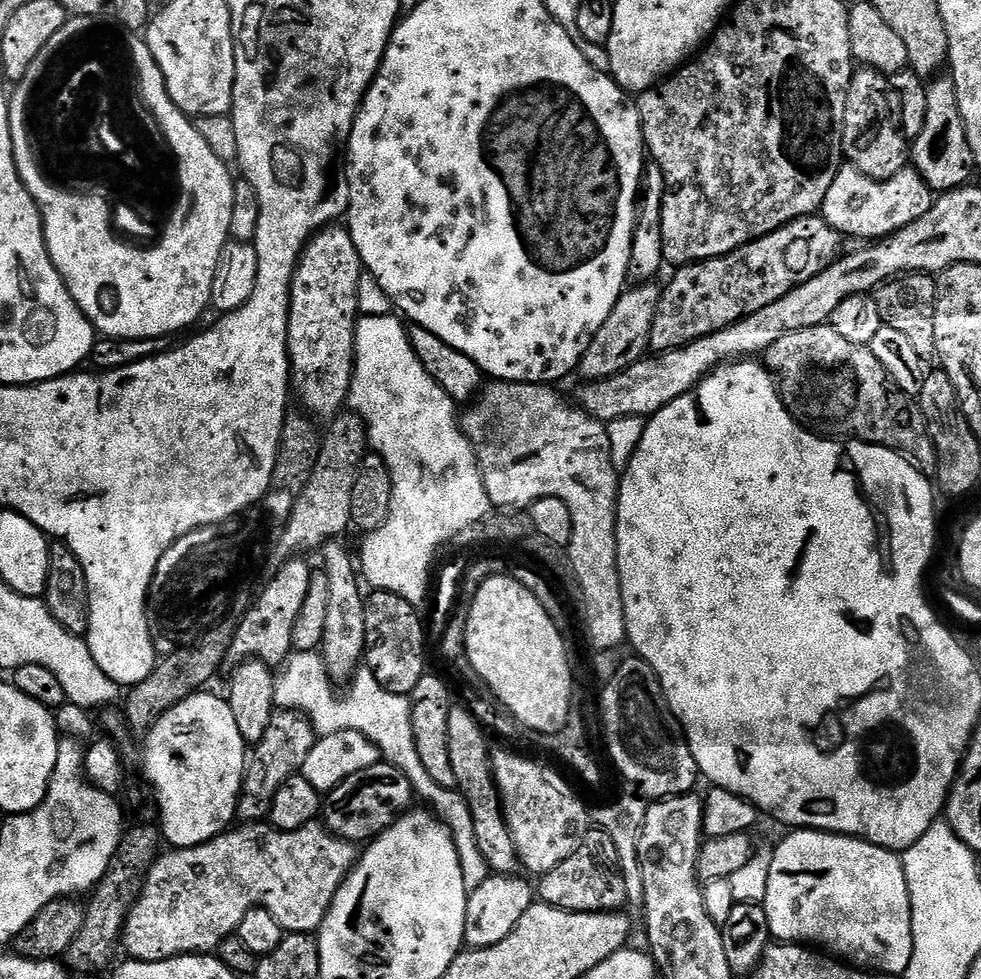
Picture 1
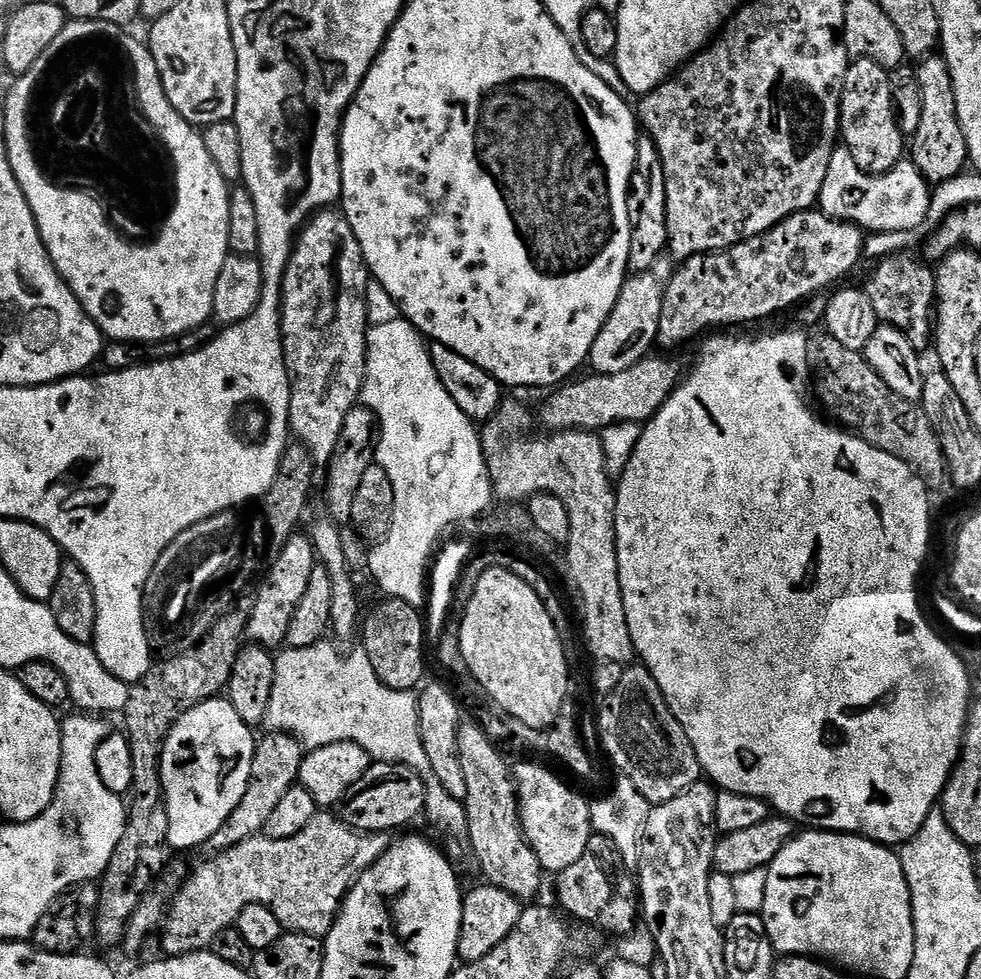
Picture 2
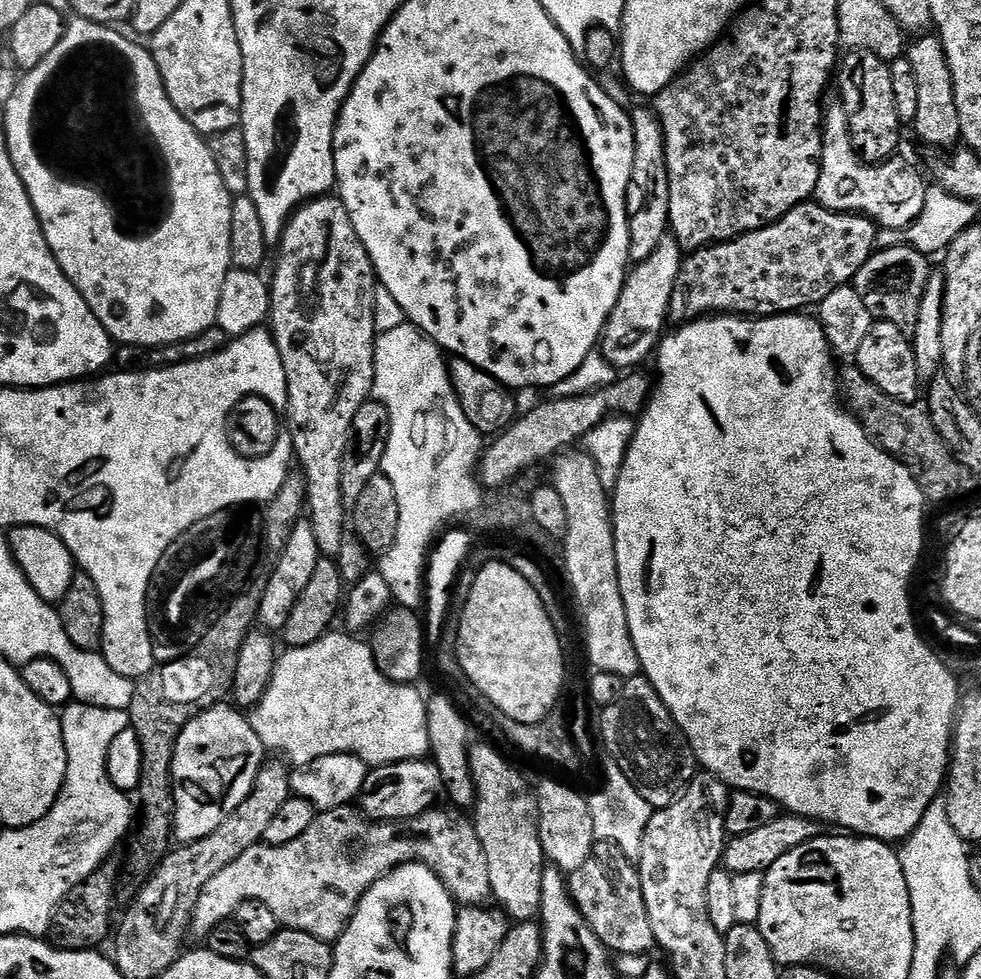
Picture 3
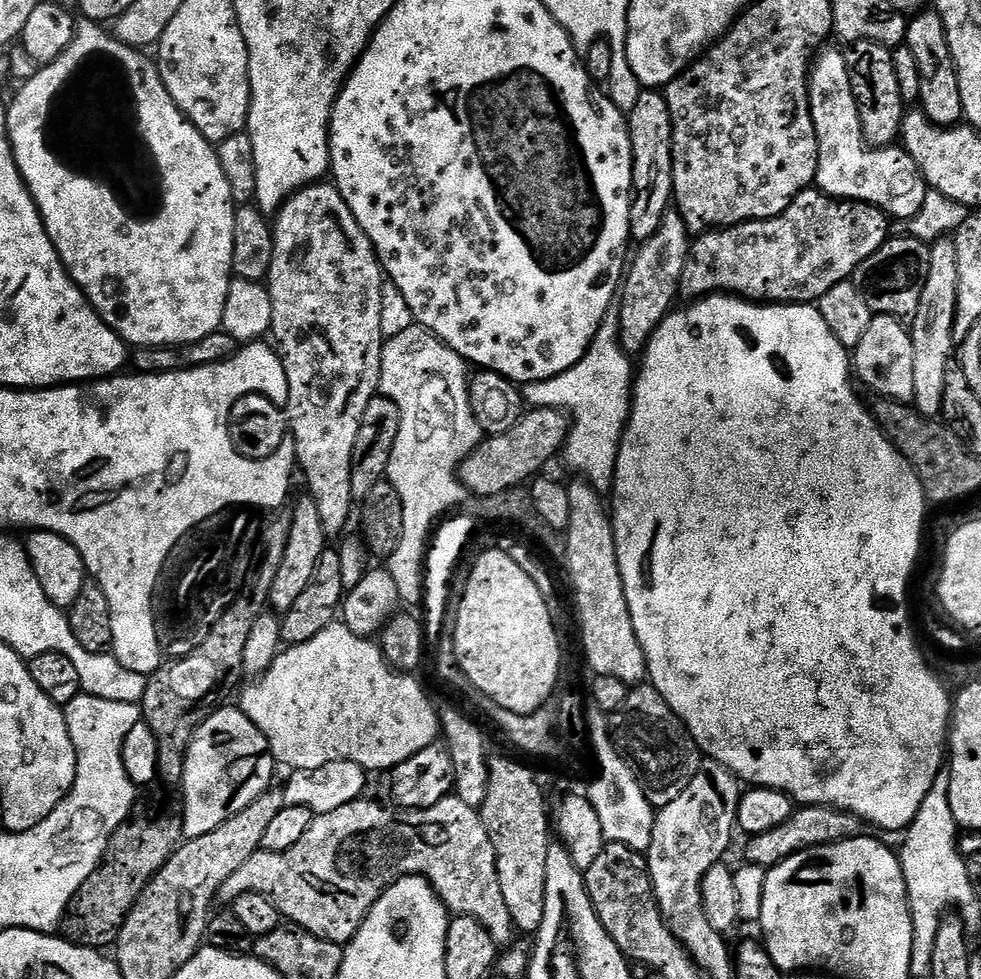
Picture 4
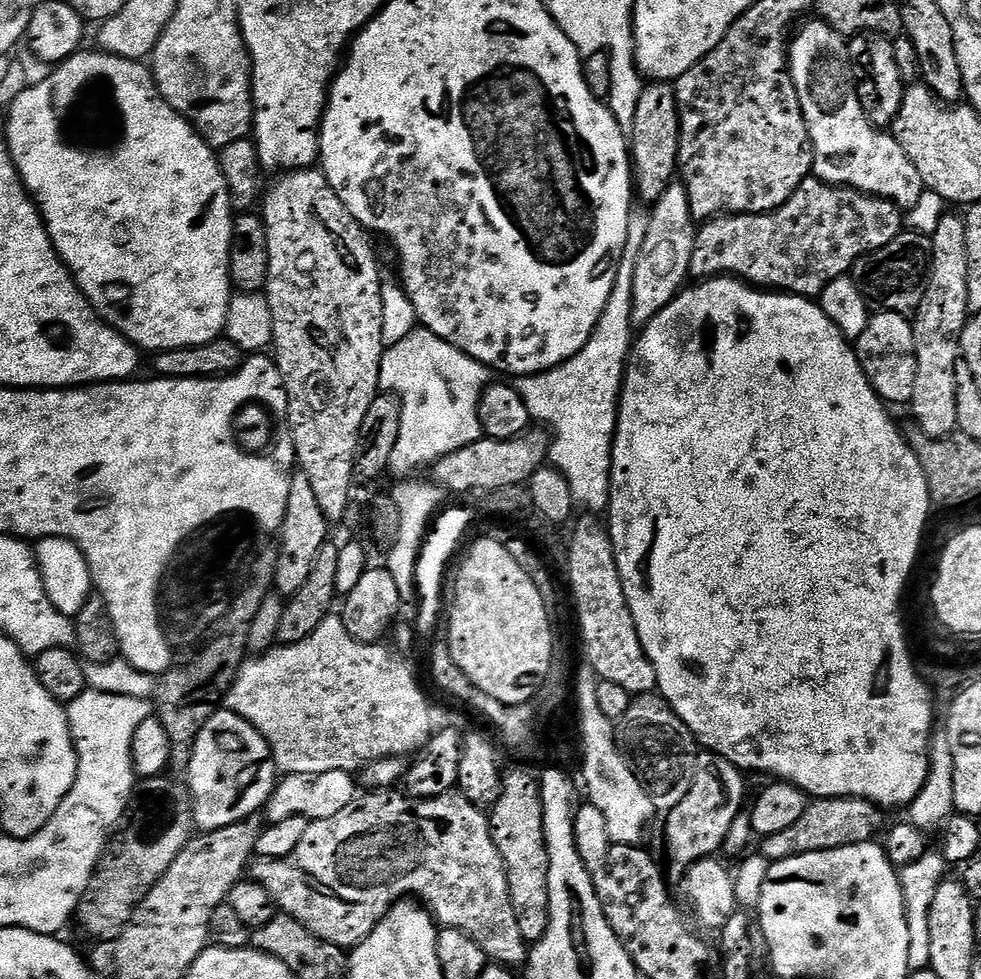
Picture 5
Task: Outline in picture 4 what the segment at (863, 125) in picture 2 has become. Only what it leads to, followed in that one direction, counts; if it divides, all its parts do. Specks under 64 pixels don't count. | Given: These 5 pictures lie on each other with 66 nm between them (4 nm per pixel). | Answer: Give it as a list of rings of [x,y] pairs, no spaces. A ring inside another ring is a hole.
[[[862,41],[851,45],[847,53],[848,73],[850,74],[850,90],[854,90],[854,102],[858,108],[860,130],[864,141],[870,148],[887,148],[897,143],[900,136],[900,127],[904,124],[906,105],[902,98],[902,90],[898,90],[898,74],[892,65],[892,52],[881,44]]]

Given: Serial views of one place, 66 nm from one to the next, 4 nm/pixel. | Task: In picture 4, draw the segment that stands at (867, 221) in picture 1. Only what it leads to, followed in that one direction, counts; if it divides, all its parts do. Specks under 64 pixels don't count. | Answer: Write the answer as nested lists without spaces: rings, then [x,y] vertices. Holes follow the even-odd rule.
[[[828,46],[815,57],[806,77],[808,114],[818,142],[818,170],[815,187],[826,196],[857,204],[872,204],[887,212],[893,221],[907,222],[922,210],[922,202],[930,191],[914,158],[900,146],[870,148],[860,130],[854,90],[850,90],[850,74],[845,53]]]

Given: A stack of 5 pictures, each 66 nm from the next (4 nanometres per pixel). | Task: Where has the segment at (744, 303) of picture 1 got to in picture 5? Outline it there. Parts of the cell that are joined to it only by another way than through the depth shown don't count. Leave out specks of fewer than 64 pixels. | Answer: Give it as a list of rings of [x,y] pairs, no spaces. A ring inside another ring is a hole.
[[[809,178],[803,180],[796,187],[794,195],[773,212],[764,212],[761,216],[729,214],[701,223],[694,236],[694,254],[690,258],[688,275],[696,282],[731,276],[761,290],[818,298],[822,290],[830,286],[830,282],[849,275],[863,256],[877,252],[882,246],[897,239],[901,235],[900,220],[902,224],[902,216],[896,205],[883,197],[841,190]]]

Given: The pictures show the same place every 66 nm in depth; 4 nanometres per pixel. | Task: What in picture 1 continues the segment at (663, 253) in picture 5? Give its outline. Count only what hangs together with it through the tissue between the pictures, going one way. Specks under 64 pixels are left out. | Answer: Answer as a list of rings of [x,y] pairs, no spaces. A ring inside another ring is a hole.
[[[653,282],[637,284],[621,294],[614,310],[610,310],[610,318],[602,322],[598,334],[594,334],[590,346],[586,346],[586,354],[582,354],[578,372],[584,375],[585,381],[605,380],[644,359],[649,351],[650,326],[658,310],[661,291],[661,285]]]

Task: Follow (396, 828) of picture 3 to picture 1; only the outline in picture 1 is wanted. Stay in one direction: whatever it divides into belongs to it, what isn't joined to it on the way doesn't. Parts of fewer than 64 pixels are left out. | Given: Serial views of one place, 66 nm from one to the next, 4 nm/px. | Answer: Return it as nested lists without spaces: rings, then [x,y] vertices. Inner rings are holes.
[[[248,822],[237,832],[225,830],[213,840],[207,840],[204,844],[199,844],[193,848],[178,848],[175,850],[161,851],[152,867],[148,869],[148,878],[144,889],[140,892],[140,897],[132,908],[128,911],[128,921],[124,923],[124,935],[122,937],[122,948],[128,951],[127,955],[133,960],[145,960],[146,962],[158,962],[159,960],[169,960],[175,956],[190,956],[193,954],[212,954],[219,949],[220,944],[227,936],[233,935],[237,926],[246,918],[246,914],[251,908],[261,908],[270,914],[274,914],[274,922],[284,928],[285,933],[306,932],[315,933],[319,929],[320,923],[326,918],[326,914],[334,900],[334,894],[340,889],[340,884],[348,877],[357,859],[358,848],[351,840],[344,840],[340,836],[334,835],[324,827],[323,823],[313,822],[302,826],[293,832],[283,832],[273,828],[268,822]]]

